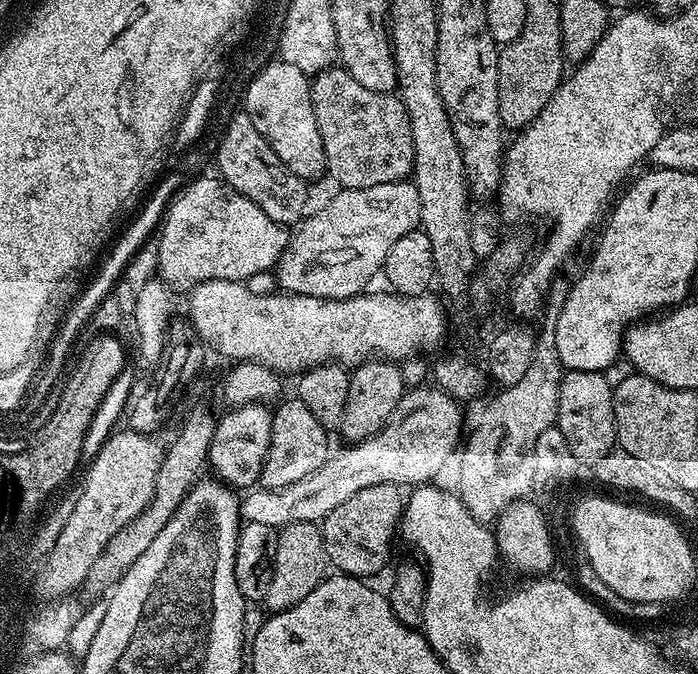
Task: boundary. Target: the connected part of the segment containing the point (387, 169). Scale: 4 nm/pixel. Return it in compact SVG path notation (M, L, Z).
M333 66L311 77L312 102L318 133L325 150L327 175L334 177L340 188L382 186L386 182L408 180L414 166L414 138L410 118L399 95L366 90L342 66Z

